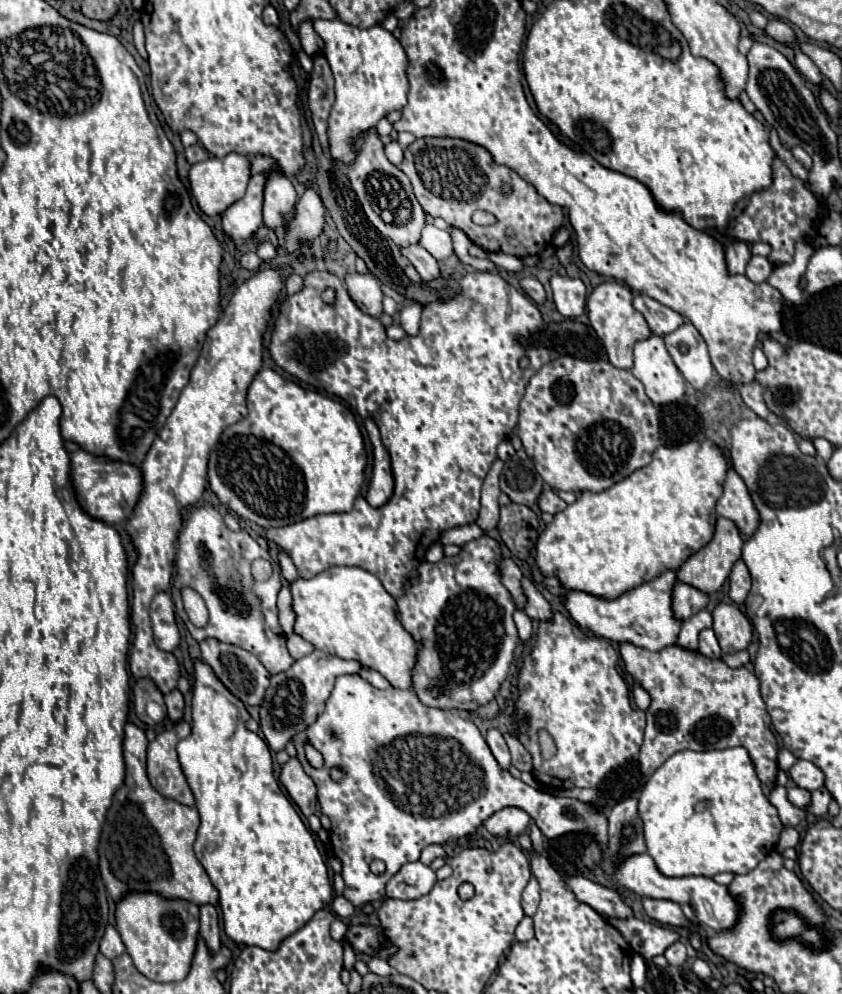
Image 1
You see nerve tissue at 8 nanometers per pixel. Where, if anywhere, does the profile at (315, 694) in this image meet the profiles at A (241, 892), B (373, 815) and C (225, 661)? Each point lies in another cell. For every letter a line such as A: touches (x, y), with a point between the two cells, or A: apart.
A: touches (266, 743)
B: touches (325, 702)
C: touches (265, 690)

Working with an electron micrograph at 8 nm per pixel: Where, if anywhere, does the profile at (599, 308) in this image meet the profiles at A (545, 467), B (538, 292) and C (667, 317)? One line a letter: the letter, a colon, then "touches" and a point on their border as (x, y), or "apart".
A: touches (618, 367)
B: apart
C: touches (640, 313)

